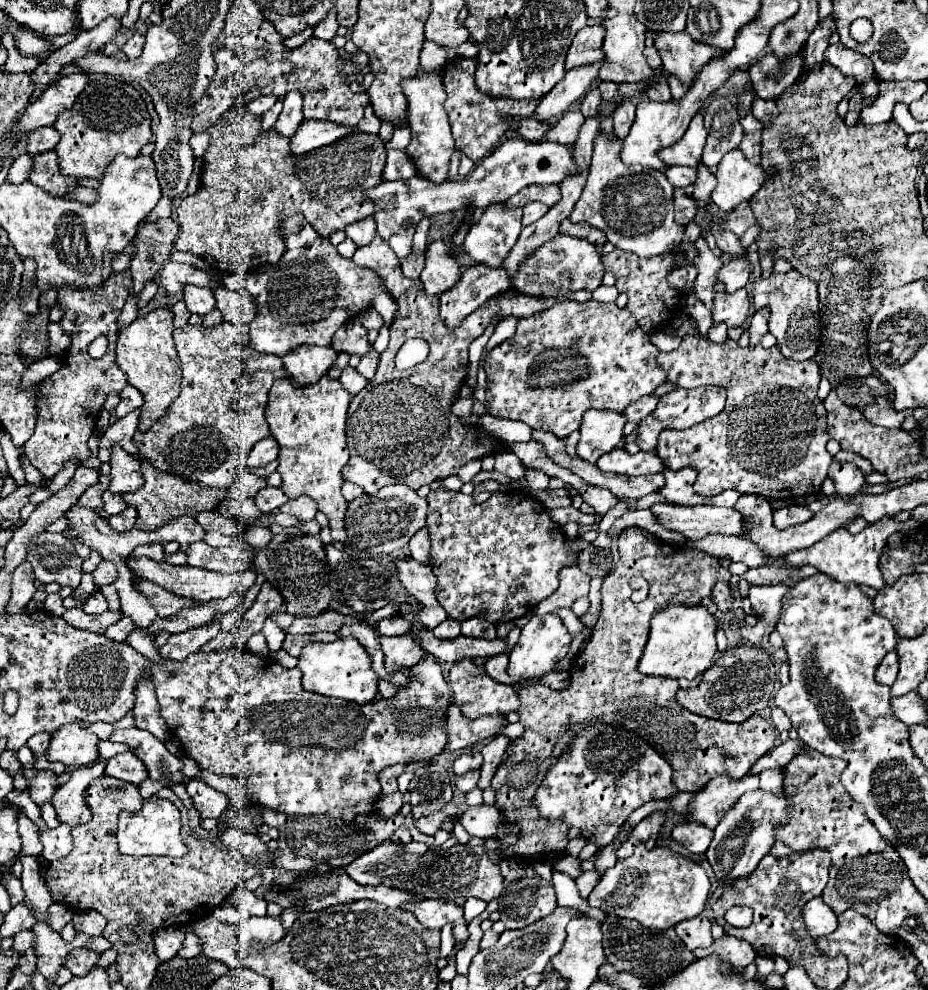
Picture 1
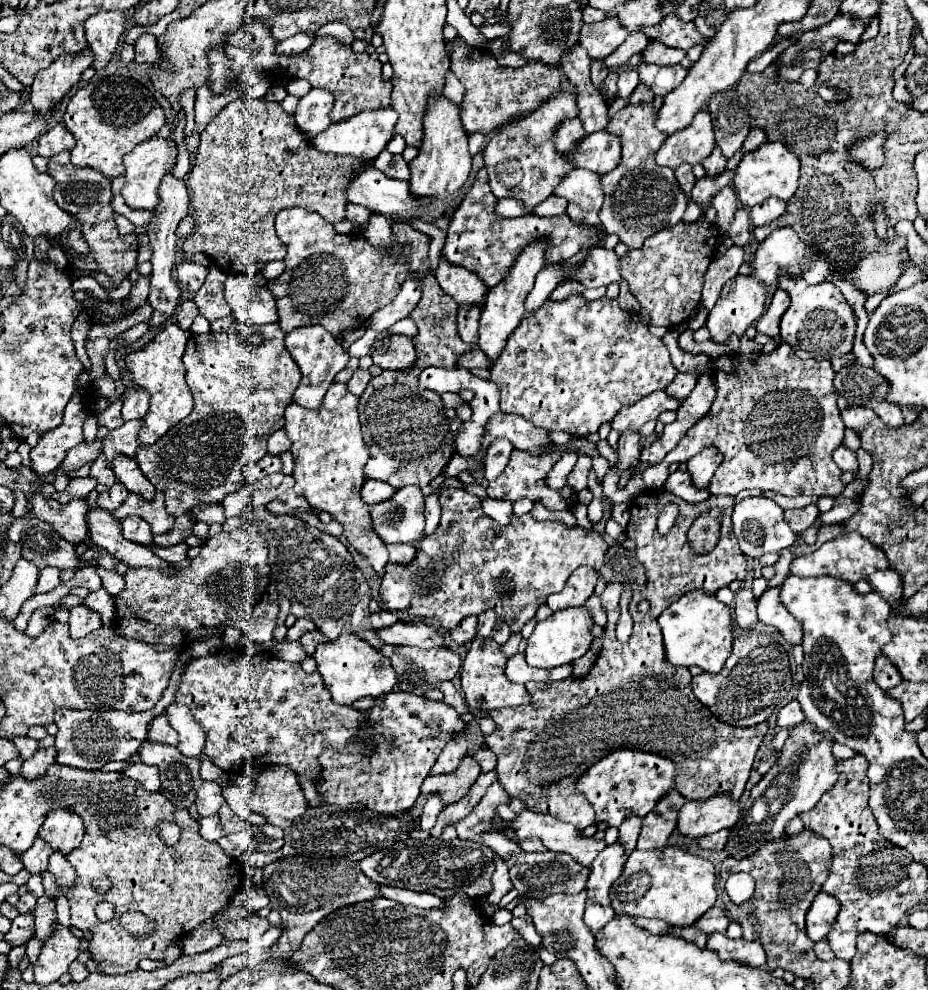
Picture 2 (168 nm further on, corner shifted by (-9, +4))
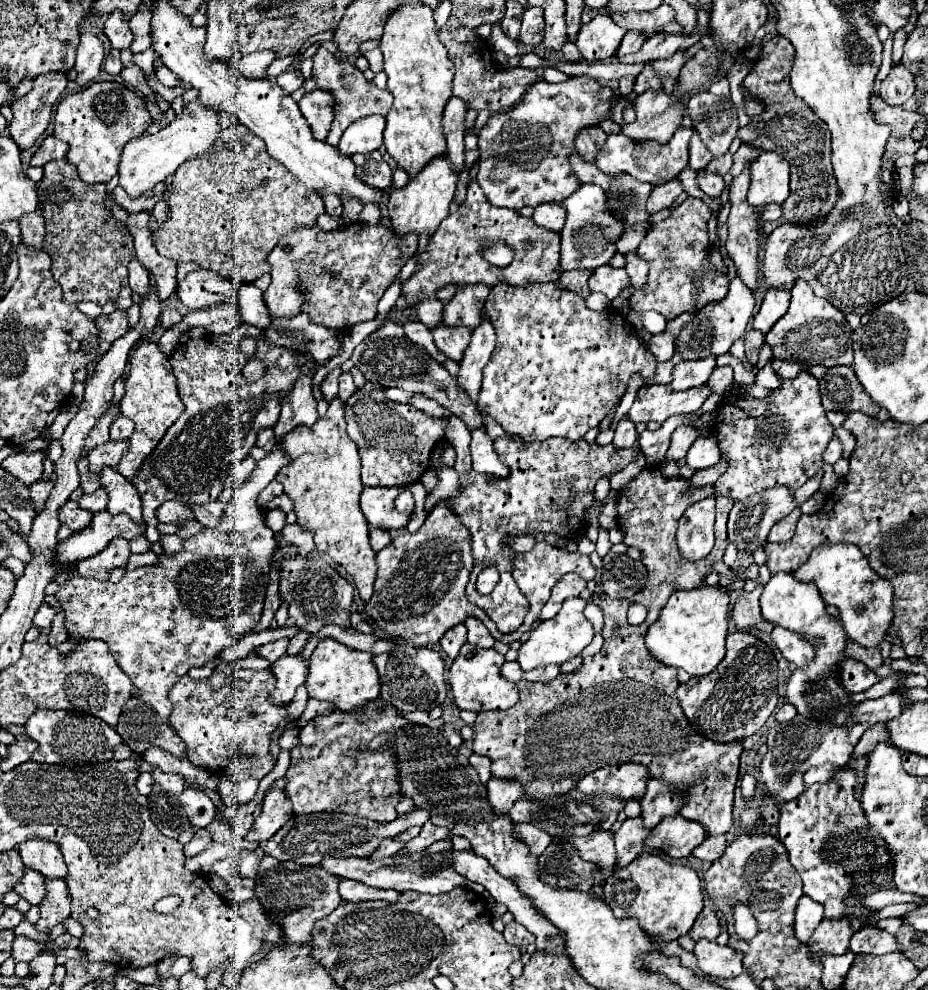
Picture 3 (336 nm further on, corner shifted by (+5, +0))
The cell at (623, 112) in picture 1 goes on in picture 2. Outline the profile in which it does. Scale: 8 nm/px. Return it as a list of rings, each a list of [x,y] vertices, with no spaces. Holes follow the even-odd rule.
[[[640,81],[638,87],[634,89],[634,93],[630,95],[630,103],[654,103],[656,107],[660,107],[660,97],[658,97],[658,103],[656,103],[652,89]]]

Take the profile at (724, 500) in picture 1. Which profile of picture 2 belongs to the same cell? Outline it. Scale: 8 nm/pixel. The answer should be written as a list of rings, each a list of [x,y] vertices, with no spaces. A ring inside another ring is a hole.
[[[706,447],[704,451],[696,453],[686,465],[688,465],[688,473],[694,479],[694,485],[698,487],[708,487],[714,471],[718,469],[718,465],[722,463],[722,453],[714,447]]]

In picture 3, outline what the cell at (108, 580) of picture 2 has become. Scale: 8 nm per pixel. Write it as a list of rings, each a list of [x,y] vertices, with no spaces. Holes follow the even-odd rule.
[[[118,537],[118,539],[112,539],[110,545],[94,555],[94,561],[96,565],[88,565],[88,559],[82,559],[78,561],[78,573],[82,577],[88,577],[88,579],[100,579],[100,581],[108,581],[108,571],[114,569],[114,567],[124,567],[126,561],[130,557],[130,549],[128,549],[128,541],[124,537]]]

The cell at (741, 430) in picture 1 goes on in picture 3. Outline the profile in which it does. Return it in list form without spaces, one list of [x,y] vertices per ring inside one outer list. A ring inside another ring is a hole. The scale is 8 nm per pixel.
[[[800,371],[796,379],[780,379],[780,383],[782,385],[766,399],[756,399],[744,393],[738,385],[736,395],[724,393],[716,411],[720,425],[712,425],[704,429],[704,433],[696,427],[678,427],[672,433],[664,461],[678,461],[686,457],[686,451],[700,435],[712,435],[720,445],[722,457],[728,457],[728,471],[714,485],[716,493],[724,493],[726,497],[738,501],[776,485],[786,485],[796,491],[818,471],[824,473],[822,493],[832,493],[838,479],[832,465],[822,461],[822,451],[834,437],[834,427],[826,421],[818,379],[808,371]]]

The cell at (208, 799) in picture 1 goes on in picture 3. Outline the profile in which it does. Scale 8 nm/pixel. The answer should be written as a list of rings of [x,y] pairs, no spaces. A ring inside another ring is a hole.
[[[186,787],[184,793],[180,795],[180,803],[188,815],[188,821],[196,827],[206,827],[214,821],[216,811],[214,811],[214,803],[210,801],[210,797],[204,791],[198,789],[190,789]]]

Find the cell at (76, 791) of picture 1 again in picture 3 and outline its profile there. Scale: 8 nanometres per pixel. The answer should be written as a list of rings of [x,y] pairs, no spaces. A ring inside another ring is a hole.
[[[34,837],[34,839],[20,843],[18,851],[20,851],[24,865],[40,871],[46,879],[66,877],[66,865],[62,861],[62,853],[56,843]]]

